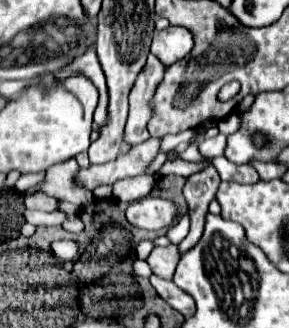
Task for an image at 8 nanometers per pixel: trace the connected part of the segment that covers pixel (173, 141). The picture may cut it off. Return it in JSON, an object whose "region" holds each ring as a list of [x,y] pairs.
{"region":[[[192,130],[190,132],[182,132],[182,134],[174,134],[174,136],[164,136],[162,144],[160,144],[160,150],[162,152],[170,152],[170,150],[180,150],[180,148],[188,146],[188,142],[192,140],[190,134],[194,136]]]}

